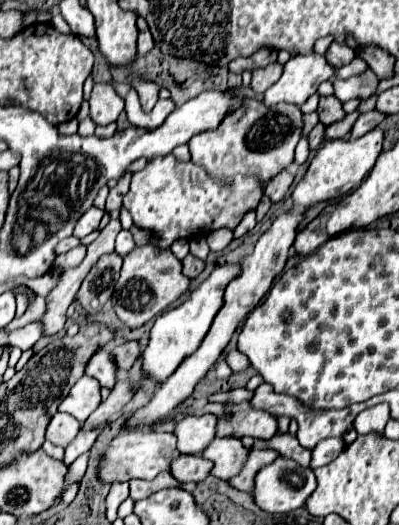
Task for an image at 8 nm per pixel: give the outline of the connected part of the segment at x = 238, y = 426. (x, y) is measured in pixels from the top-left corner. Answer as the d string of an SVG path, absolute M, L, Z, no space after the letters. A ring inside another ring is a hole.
M250 403L230 405L230 421L218 419L218 437L260 437L270 439L276 433L276 417L254 409Z

